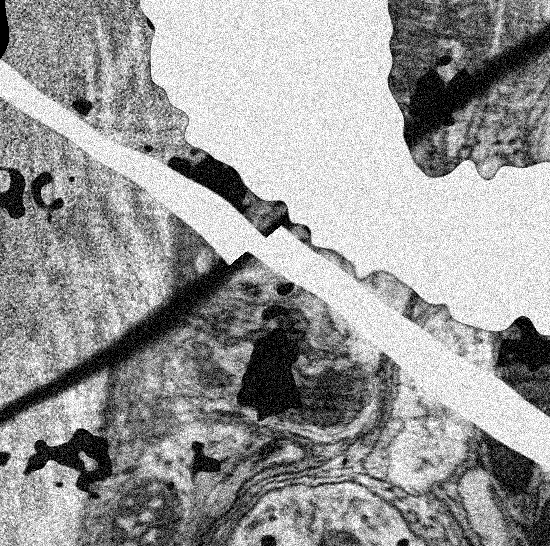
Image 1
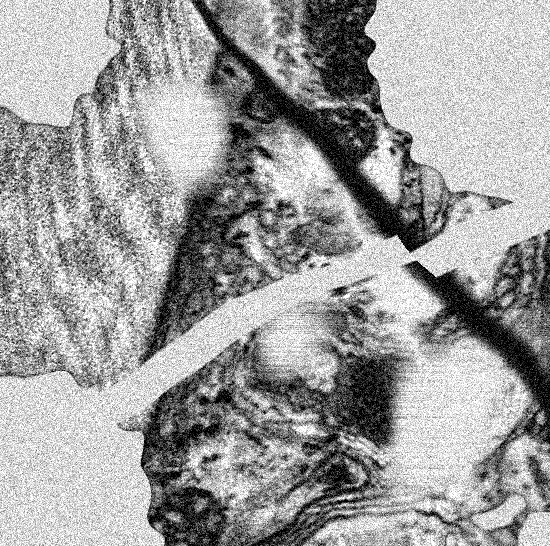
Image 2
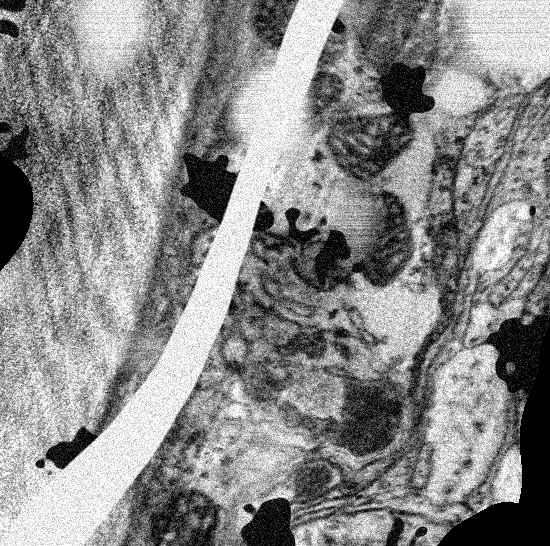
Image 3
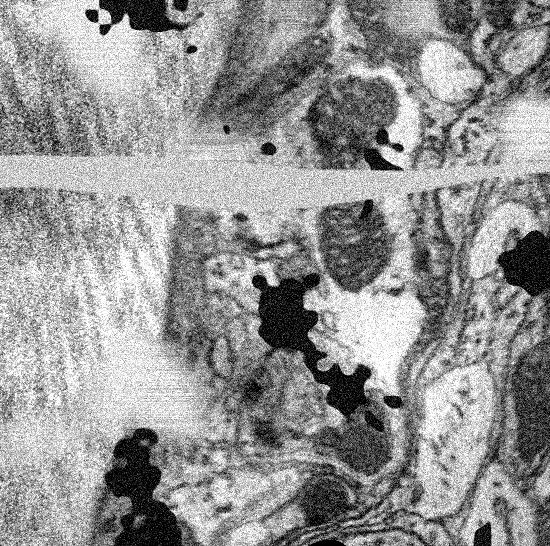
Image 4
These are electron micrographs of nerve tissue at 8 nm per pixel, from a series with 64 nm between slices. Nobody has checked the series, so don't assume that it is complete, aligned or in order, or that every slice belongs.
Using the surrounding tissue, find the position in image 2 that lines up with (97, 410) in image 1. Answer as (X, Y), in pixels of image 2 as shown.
(145, 417)

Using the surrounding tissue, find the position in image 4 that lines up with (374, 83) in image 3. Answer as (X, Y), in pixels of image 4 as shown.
(365, 40)

